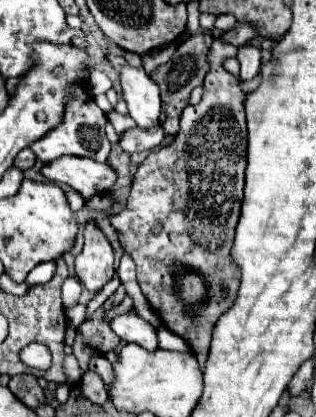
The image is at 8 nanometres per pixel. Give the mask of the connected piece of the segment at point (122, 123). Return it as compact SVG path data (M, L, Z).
M113 110L108 113L107 117L108 121L116 127L116 131L118 131L118 133L122 133L122 131L124 131L124 129L128 129L128 127L134 127L134 121L132 121L132 118L129 115L121 115Z

